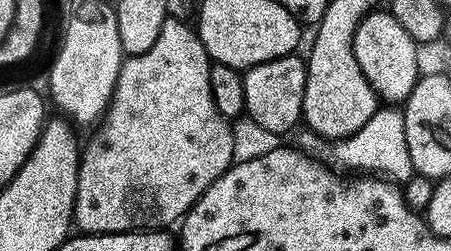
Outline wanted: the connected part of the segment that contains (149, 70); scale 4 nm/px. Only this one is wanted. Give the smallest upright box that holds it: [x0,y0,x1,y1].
[73,17,236,235]

